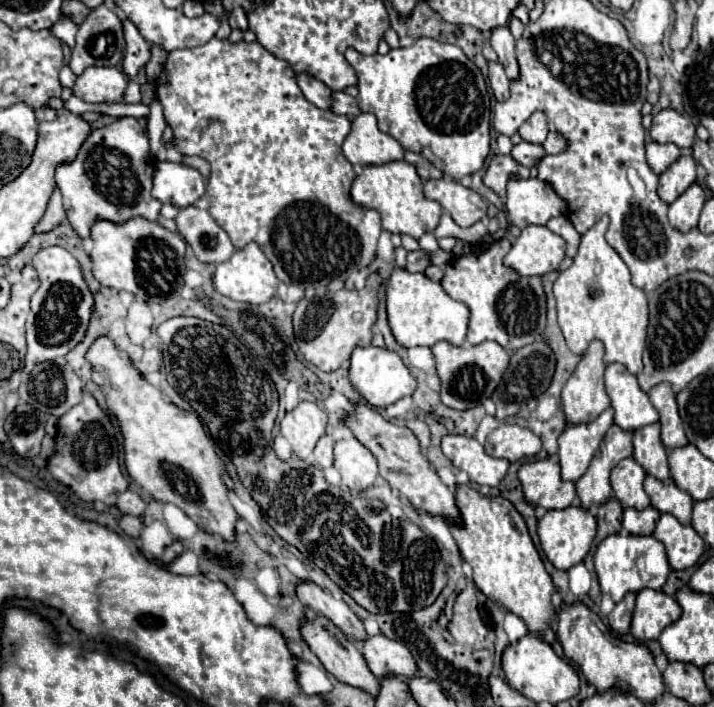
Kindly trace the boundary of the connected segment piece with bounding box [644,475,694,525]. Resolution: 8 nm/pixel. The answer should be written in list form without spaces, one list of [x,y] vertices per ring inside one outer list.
[[[648,475],[644,481],[644,491],[650,497],[650,505],[658,513],[670,513],[682,525],[690,525],[694,501],[686,491],[680,491],[672,479],[658,481]]]

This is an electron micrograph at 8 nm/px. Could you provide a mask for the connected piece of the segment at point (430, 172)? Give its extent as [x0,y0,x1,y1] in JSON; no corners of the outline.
[404,151,442,181]

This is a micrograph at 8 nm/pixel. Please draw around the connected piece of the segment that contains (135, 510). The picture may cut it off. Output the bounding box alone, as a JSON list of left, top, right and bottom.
[116,489,144,517]

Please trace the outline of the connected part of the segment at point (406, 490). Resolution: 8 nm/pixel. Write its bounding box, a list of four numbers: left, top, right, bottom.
[344,405,460,525]

